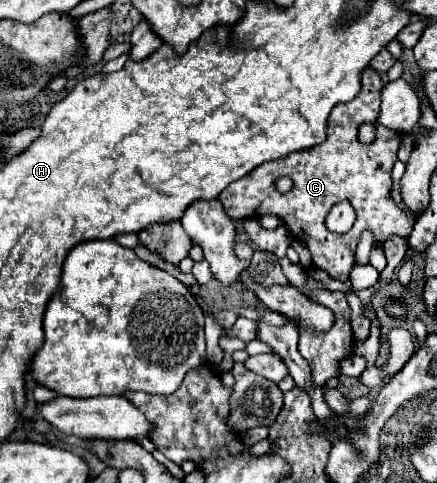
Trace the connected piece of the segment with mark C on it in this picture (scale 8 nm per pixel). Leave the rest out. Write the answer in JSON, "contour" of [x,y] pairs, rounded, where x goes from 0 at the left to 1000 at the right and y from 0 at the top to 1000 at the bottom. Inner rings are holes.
{"contour":[[[838,139],[828,147],[828,184],[824,193],[796,209],[773,213],[755,242],[751,242],[751,271],[746,292],[691,317],[668,317],[645,333],[618,333],[581,350],[581,358],[554,366],[549,375],[526,379],[508,400],[503,416],[517,441],[535,458],[554,453],[590,453],[600,445],[632,445],[659,470],[668,495],[691,499],[705,507],[714,524],[714,553],[746,561],[755,573],[773,582],[796,582],[815,507],[833,478],[851,478],[856,503],[874,507],[892,487],[934,491],[957,447],[931,445],[892,408],[892,358],[906,333],[906,313],[915,300],[915,275],[865,259],[865,230],[870,230],[870,188],[879,172],[870,155]],[[847,255],[860,267],[860,288],[847,296],[824,296],[819,267],[824,259]],[[641,366],[664,366],[673,387],[659,400],[641,400],[632,391],[632,375]],[[778,416],[801,416],[815,437],[810,470],[787,482],[751,482],[741,453],[760,424]]]}

